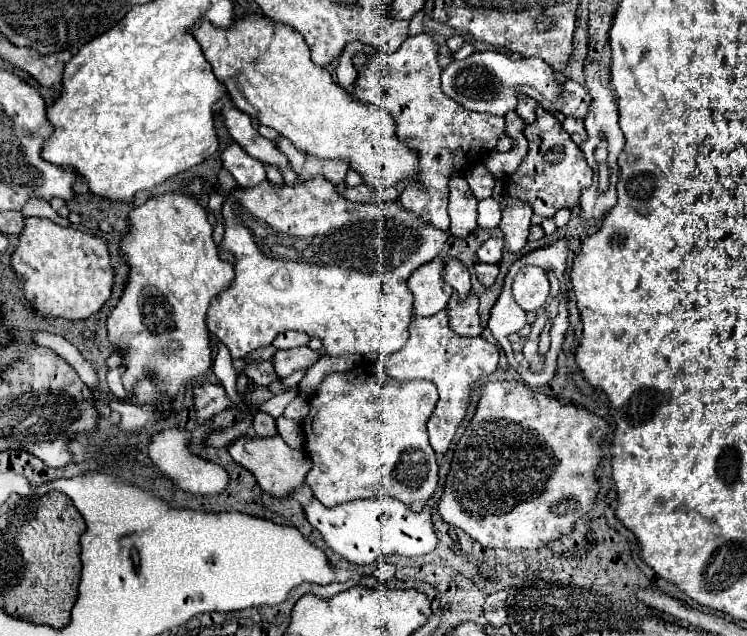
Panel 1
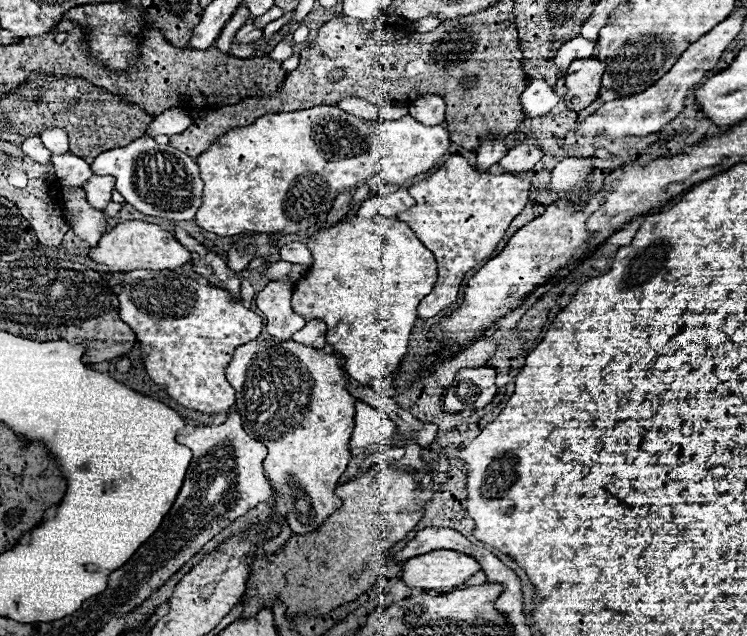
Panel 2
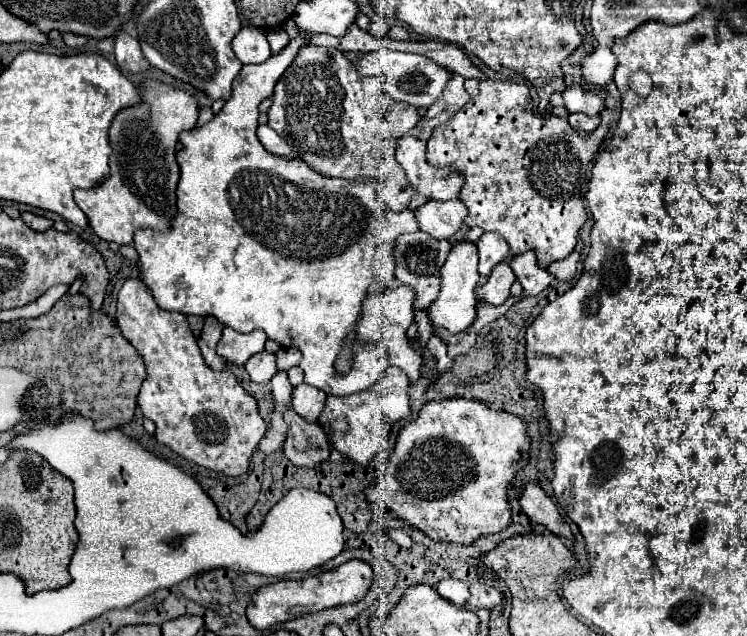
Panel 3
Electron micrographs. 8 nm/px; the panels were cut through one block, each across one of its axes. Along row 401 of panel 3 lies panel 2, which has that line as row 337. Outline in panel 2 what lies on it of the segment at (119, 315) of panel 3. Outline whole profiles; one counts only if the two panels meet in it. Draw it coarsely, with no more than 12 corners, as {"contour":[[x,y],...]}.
{"contour":[[122,272],[118,316],[184,408],[234,406],[224,368],[260,334],[226,290]]}

